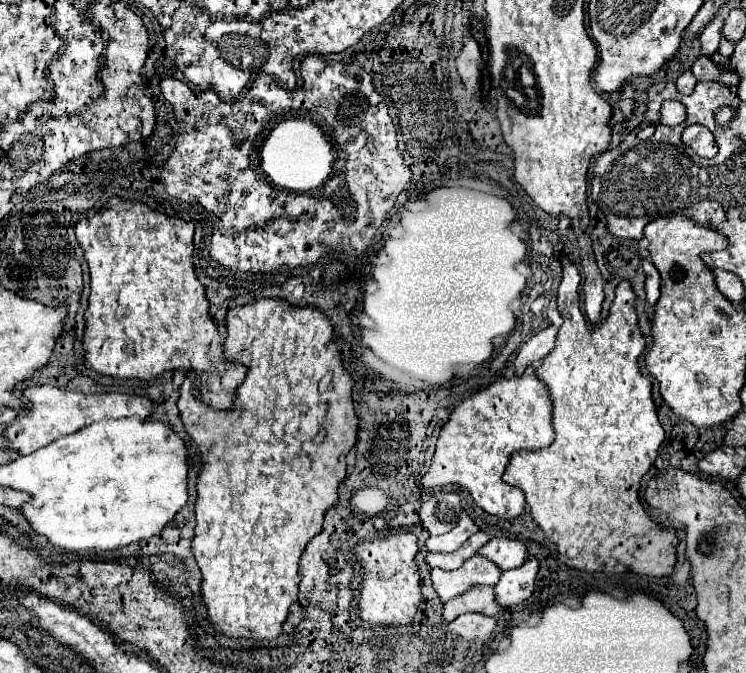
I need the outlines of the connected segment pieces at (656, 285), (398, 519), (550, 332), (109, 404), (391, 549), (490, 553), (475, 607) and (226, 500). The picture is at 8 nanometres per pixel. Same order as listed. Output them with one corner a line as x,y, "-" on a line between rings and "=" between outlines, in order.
642,259
642,269
644,269
644,275
646,275
646,297
648,297
648,309
652,309
654,303
658,301
658,297
660,297
660,275
658,275
656,267
654,267
648,259
=
400,507
398,515
390,521
390,527
398,529
398,527
410,527
410,525
418,525
418,523
420,523
420,517
414,511
=
550,325
544,331
540,331
538,335
534,335
528,343
522,345
522,349
514,361
516,375
522,375
526,371
526,367
544,359
552,351
552,345
556,343
556,333
558,333
558,329
554,325
=
52,385
28,387
22,391
22,395
24,395
26,407
4,431
4,439
8,441
6,449
18,455
30,455
46,447
48,443
60,437
66,437
70,433
76,433
82,427
88,427
102,419
120,419
120,417
146,419
154,409
154,405
146,397
136,397
136,395
126,395
126,393
84,395
84,393
74,393
74,391
62,391
=
402,531
386,537
376,537
356,545
354,555
362,567
362,583
358,587
358,617
370,627
378,625
410,625
422,601
418,567
414,557
418,553
418,537
412,531
=
492,537
482,549
478,549
478,555
496,563
498,569
508,571
520,567
526,561
526,547
524,543
508,537
=
470,589
466,595
460,595
448,603
444,603
442,619
446,623
454,621
458,615
464,613
482,613
482,615
498,615
504,609
500,609
492,597
492,589
=
260,299
256,303
230,309
230,313
226,317
226,327
228,327
228,337
226,337
224,357
232,363
248,367
246,383
238,389
234,411
232,413
216,411
216,409
208,407
206,403
202,403
200,399
196,399
196,395
194,395
194,389
198,387
196,375
184,379
182,389
180,389
180,399
178,399
178,409
180,409
184,429
190,435
190,439
196,443
196,447
202,455
202,463
204,463
198,471
198,483
196,483
196,507
194,507
196,529
194,529
194,539
192,539
192,553
194,553
194,559
196,559
200,573
202,573
200,595
202,595
202,603
208,611
210,625
226,637
272,641
272,639
282,635
282,623
286,621
288,609
296,601
296,595
298,595
300,555
304,553
308,541
322,531
324,515
332,505
336,505
338,485
346,477
346,455
356,445
356,433
358,433
358,417
356,417
354,405
352,405
352,385
354,383
352,383
350,375
346,373
346,369
342,367
340,349
336,347
336,343
332,343
332,325
318,309
310,309
310,307
296,309
296,307
290,307
282,299

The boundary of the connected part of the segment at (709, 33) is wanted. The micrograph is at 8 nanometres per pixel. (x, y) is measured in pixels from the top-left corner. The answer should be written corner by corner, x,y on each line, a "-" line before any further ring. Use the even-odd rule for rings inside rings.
724,5
724,9
718,13
716,21
712,21
712,25
708,25
708,29
704,29
704,33
700,35
700,43
702,43
702,49
700,49
700,55
702,57
712,57
716,51
718,51
718,43
720,43
720,29
724,25
724,19
728,15
728,5

